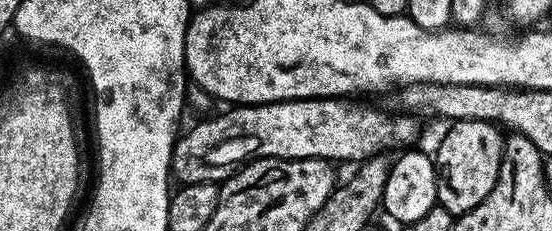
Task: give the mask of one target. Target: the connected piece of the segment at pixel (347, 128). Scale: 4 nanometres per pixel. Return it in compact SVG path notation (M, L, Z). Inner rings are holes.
M346 98L324 100L281 100L271 104L244 104L230 106L211 120L202 120L195 128L181 133L174 141L174 153L170 170L179 185L199 184L200 182L221 182L233 176L243 164L264 158L281 160L354 160L361 162L373 156L390 154L393 148L406 150L418 140L419 117L405 111L385 112L382 108L369 108L366 104L349 104Z

